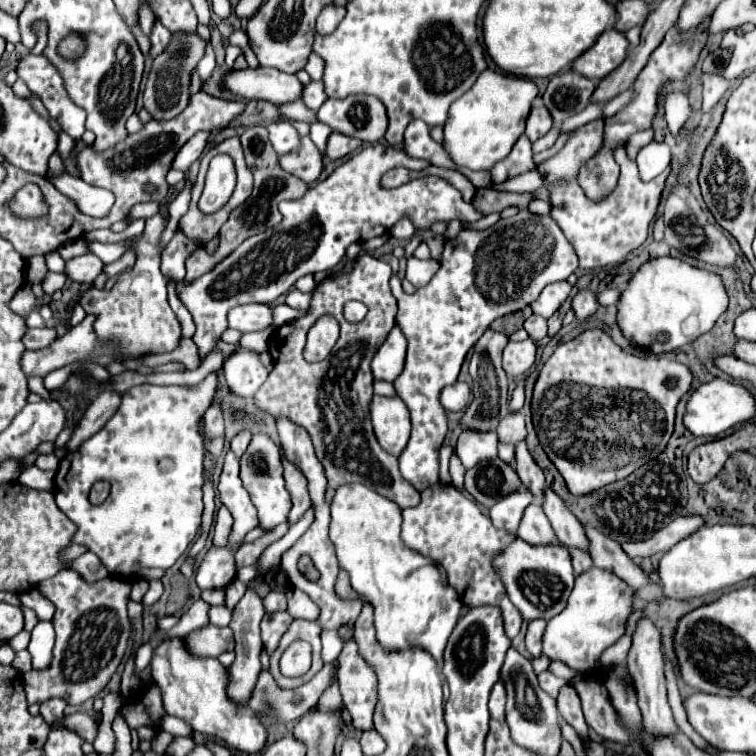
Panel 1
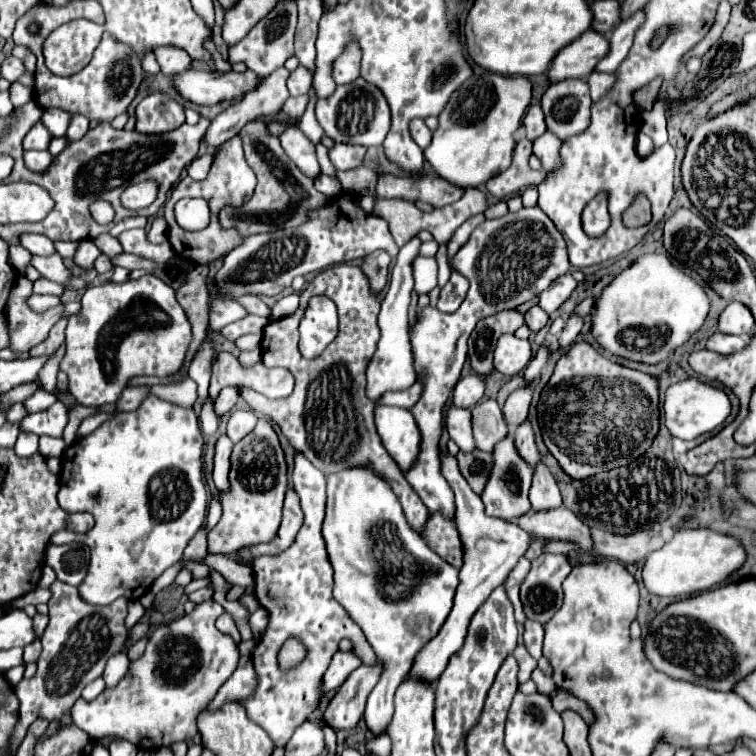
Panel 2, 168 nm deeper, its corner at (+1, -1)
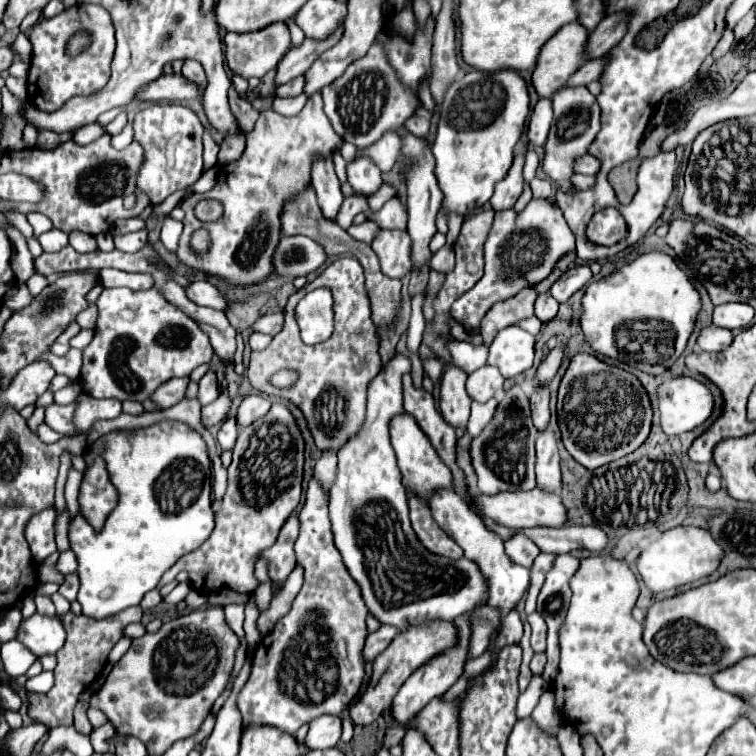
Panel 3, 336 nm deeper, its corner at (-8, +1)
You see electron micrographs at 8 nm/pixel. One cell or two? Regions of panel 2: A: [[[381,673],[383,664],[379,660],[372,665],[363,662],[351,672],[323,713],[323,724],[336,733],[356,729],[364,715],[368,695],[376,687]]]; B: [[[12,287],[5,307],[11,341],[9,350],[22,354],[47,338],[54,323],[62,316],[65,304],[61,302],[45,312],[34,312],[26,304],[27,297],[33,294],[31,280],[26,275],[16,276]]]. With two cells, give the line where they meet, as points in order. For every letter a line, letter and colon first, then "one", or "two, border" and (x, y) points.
A: one
B: one

